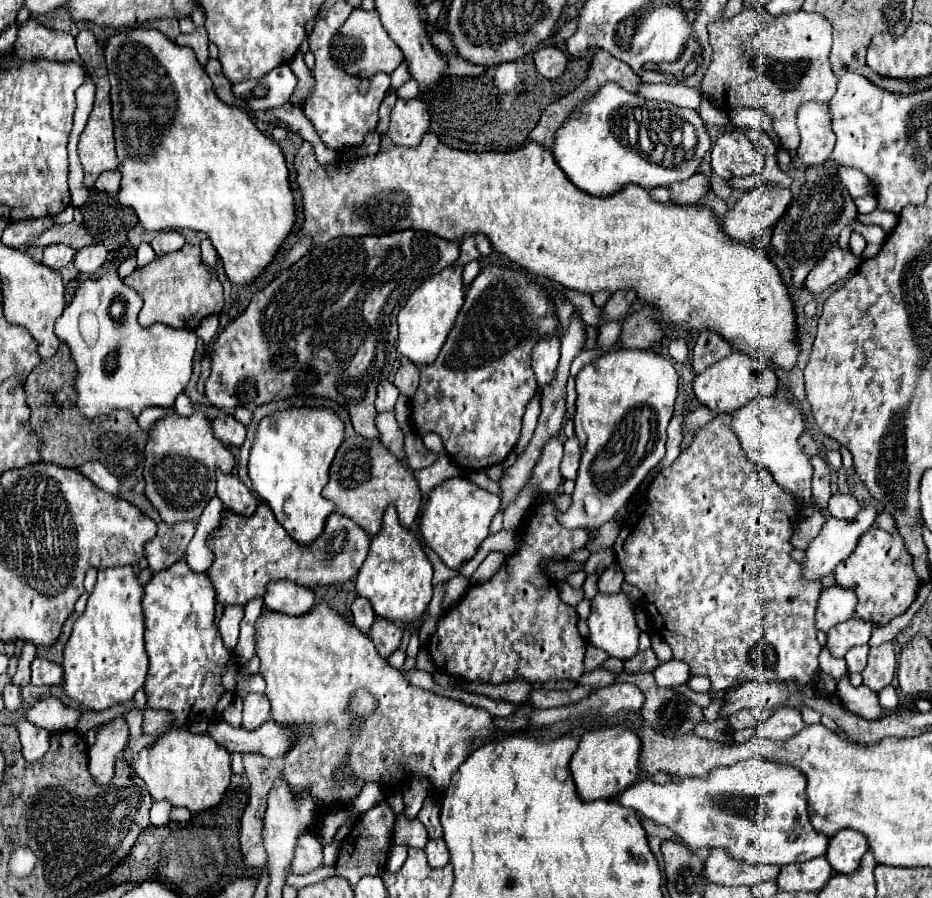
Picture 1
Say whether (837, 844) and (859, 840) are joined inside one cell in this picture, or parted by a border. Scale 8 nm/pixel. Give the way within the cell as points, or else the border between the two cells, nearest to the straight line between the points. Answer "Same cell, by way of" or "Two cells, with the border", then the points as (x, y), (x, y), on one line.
Same cell, by way of (855, 842)

